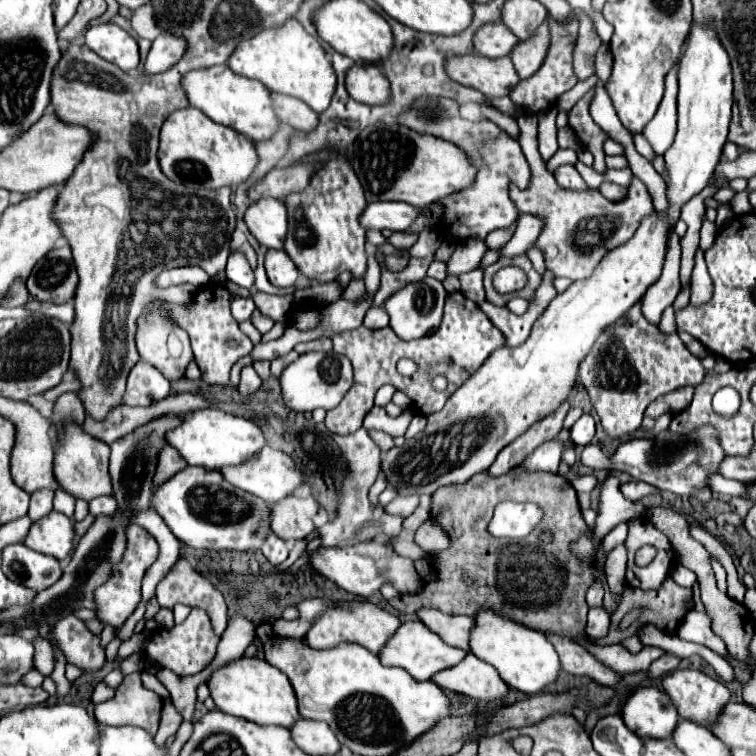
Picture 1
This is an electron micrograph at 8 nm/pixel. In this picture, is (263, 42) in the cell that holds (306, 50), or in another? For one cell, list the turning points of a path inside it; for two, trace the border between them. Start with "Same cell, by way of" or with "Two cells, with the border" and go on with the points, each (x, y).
Same cell, by way of (285, 45)

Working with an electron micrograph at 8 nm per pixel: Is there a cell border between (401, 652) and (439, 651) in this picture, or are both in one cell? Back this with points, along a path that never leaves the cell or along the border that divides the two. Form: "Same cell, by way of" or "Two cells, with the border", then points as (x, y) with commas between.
Same cell, by way of (402, 651)

